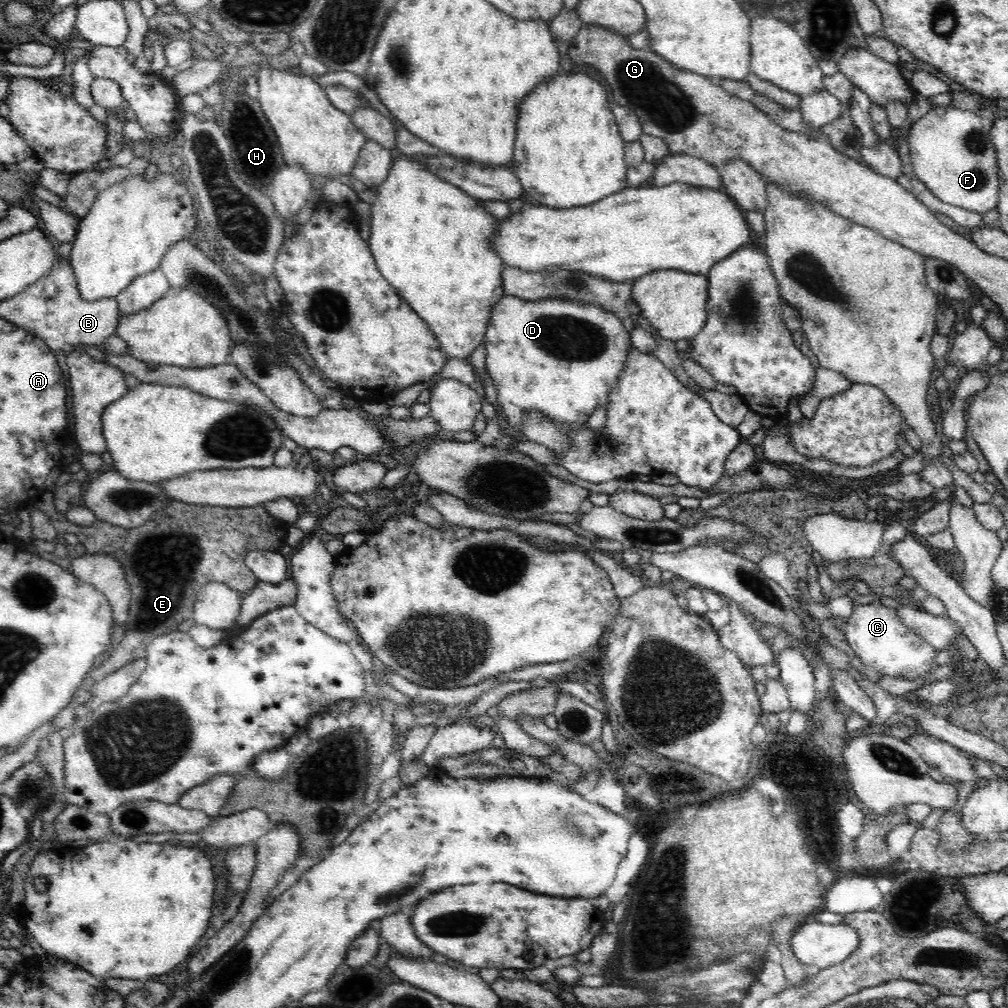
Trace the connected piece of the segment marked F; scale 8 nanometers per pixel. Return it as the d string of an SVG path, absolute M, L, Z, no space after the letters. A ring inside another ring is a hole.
M952 105L934 107L911 124L907 141L914 178L942 202L981 215L997 208L997 152L980 116Z

